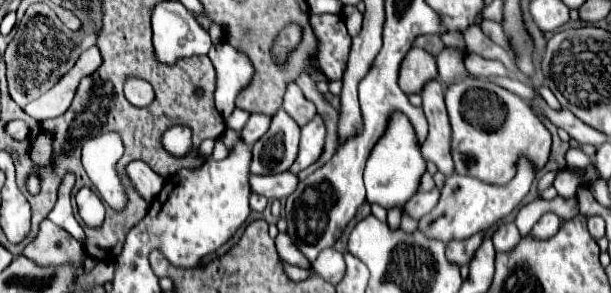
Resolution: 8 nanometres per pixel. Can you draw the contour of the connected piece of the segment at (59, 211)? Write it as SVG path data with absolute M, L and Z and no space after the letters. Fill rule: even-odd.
M66 174L66 178L62 180L62 186L60 186L60 194L58 194L58 202L54 206L54 210L48 214L48 218L58 224L60 228L68 230L74 238L78 238L80 242L84 242L84 230L78 226L78 220L74 218L72 214L72 206L70 206L70 190L74 186L74 176L72 174Z

